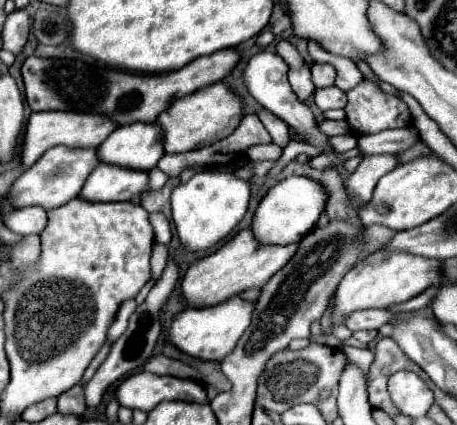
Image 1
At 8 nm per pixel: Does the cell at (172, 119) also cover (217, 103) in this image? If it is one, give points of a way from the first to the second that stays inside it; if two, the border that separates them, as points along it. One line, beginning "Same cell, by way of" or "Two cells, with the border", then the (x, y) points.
Same cell, by way of (203, 101)

